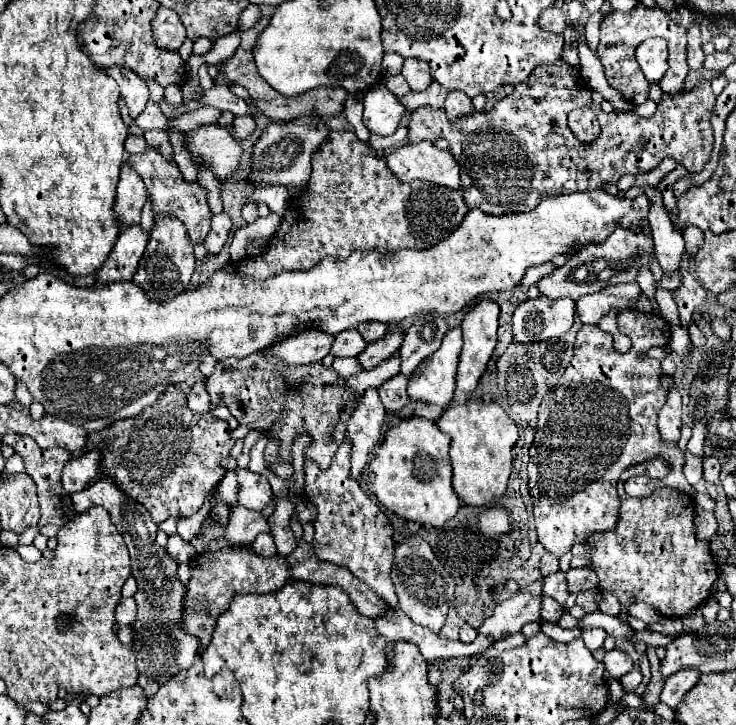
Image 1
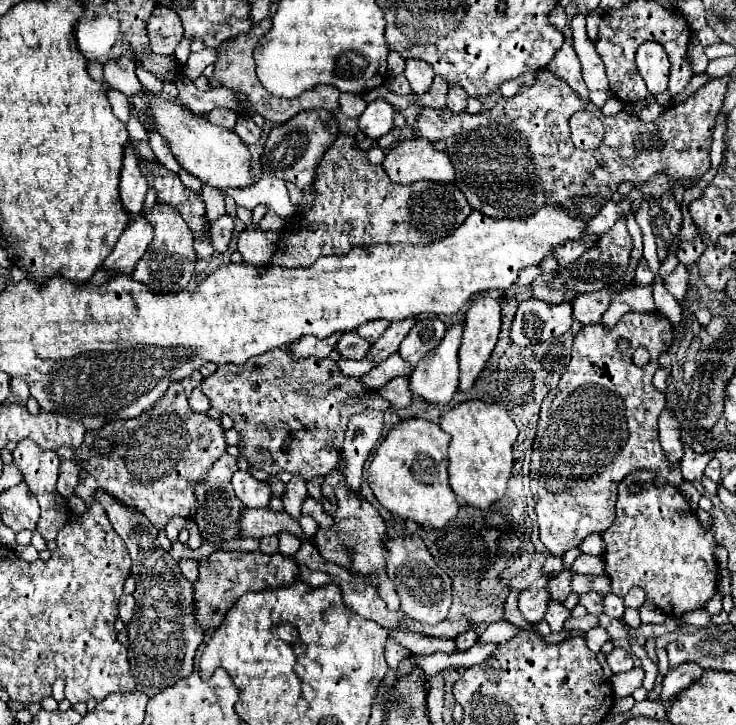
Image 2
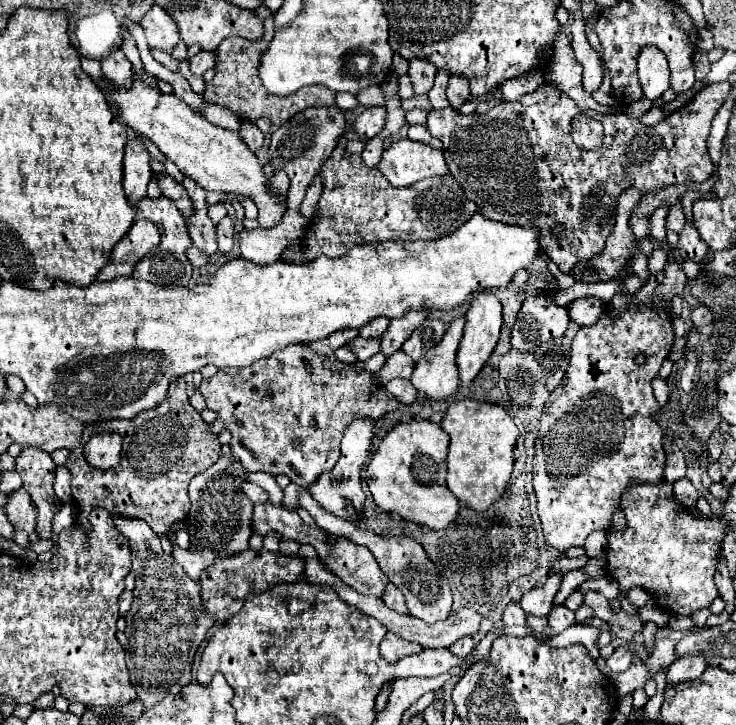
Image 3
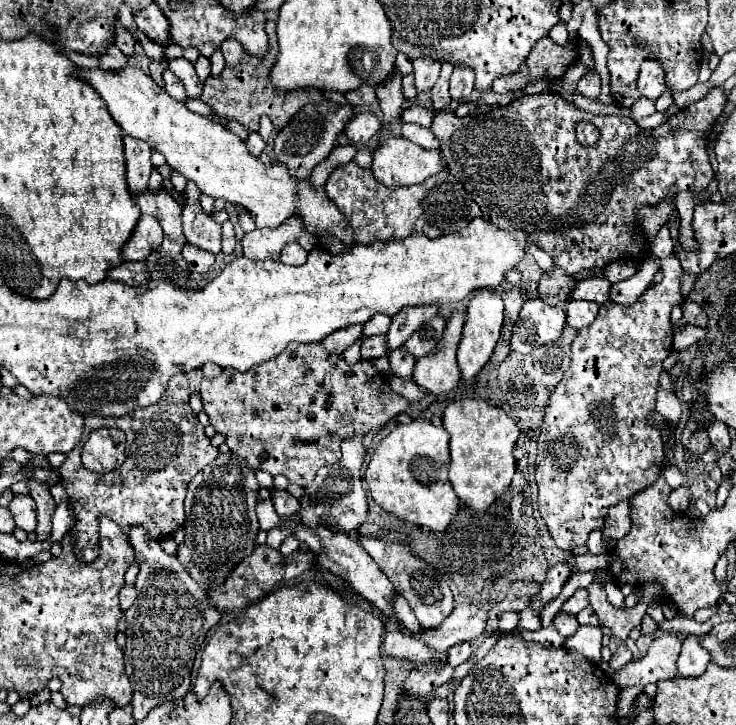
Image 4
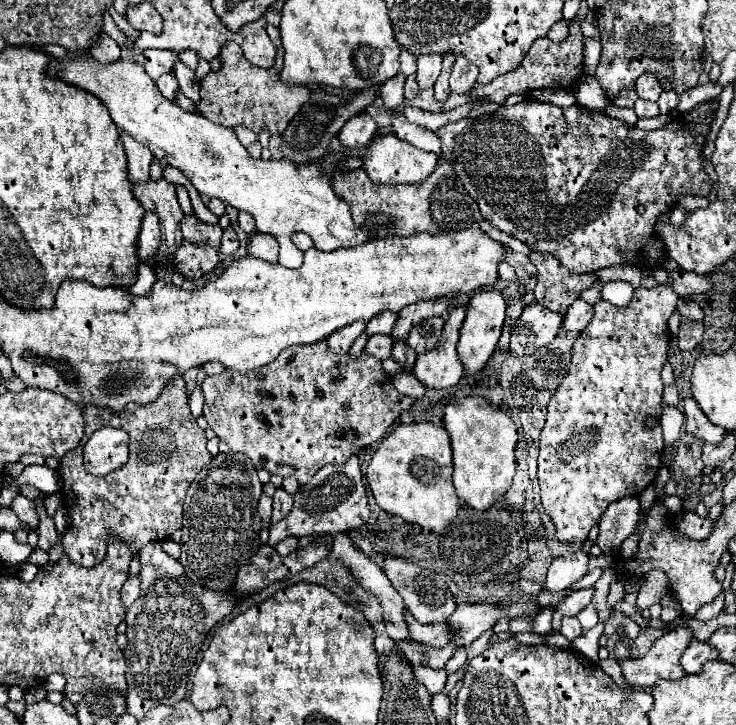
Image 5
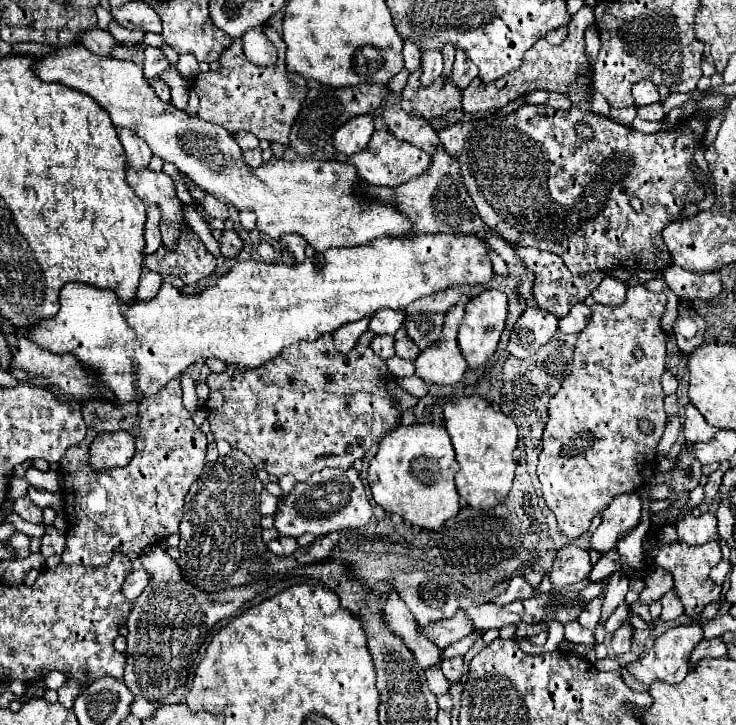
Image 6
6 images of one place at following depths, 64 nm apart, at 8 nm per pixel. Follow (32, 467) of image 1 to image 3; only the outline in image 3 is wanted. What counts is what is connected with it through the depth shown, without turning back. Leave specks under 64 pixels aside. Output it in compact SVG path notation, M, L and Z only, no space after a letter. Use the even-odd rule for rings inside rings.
M26 446L22 448L22 454L16 458L16 470L24 480L24 490L36 502L38 509L36 534L38 538L50 538L52 518L62 506L62 502L52 490L56 466L50 454L40 452L32 446Z

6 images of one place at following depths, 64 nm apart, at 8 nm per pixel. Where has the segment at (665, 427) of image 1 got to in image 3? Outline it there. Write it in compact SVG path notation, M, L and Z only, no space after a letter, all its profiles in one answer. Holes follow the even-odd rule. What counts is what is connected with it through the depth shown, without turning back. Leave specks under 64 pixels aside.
M666 436L664 438L664 450L666 450L666 470L664 470L664 480L670 484L678 482L686 474L686 464L684 464L684 454L676 448L676 444Z

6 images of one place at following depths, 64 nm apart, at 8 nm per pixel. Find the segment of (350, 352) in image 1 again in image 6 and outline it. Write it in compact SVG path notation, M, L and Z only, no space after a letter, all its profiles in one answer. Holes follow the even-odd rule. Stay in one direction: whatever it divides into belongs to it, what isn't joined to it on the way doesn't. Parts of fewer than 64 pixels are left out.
M374 336L370 348L372 348L374 354L378 354L380 358L388 360L390 356L394 356L394 338L392 338L392 336Z

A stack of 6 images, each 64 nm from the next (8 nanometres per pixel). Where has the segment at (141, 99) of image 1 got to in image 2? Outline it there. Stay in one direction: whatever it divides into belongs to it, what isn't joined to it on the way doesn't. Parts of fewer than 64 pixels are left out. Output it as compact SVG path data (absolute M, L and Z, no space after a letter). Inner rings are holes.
M120 56L120 60L108 60L108 64L104 64L104 78L112 88L120 90L128 98L142 90L142 84L134 74L134 62L124 56Z

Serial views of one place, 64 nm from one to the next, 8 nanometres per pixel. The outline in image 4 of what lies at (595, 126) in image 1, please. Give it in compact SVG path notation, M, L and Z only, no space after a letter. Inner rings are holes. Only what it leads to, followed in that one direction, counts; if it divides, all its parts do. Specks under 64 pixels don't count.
M580 122L576 127L576 138L585 146L593 146L599 141L600 133L592 123Z

